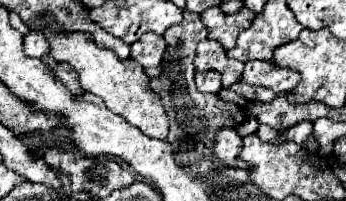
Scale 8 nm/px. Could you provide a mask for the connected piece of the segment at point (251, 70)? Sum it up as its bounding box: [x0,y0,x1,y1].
[240,60,300,94]

